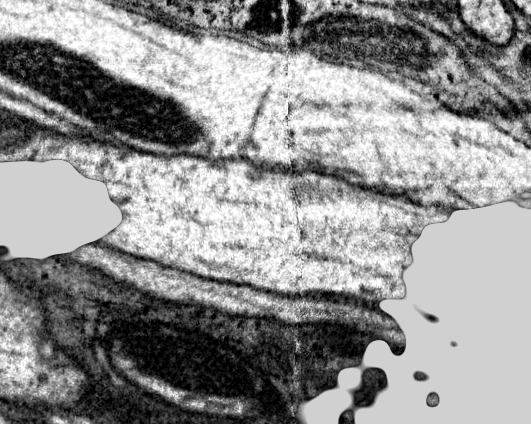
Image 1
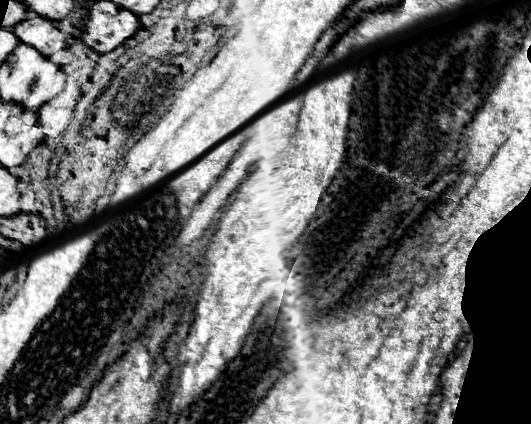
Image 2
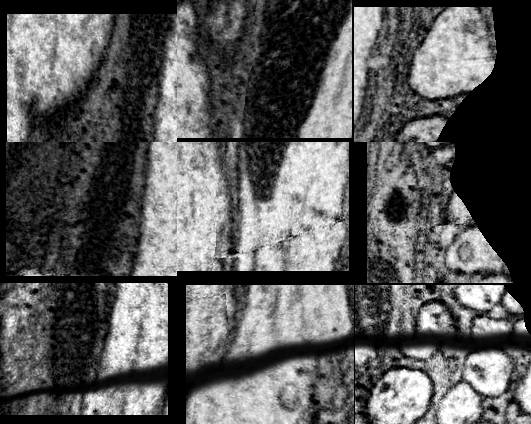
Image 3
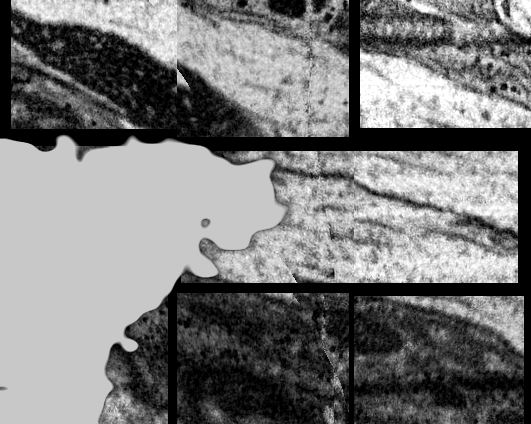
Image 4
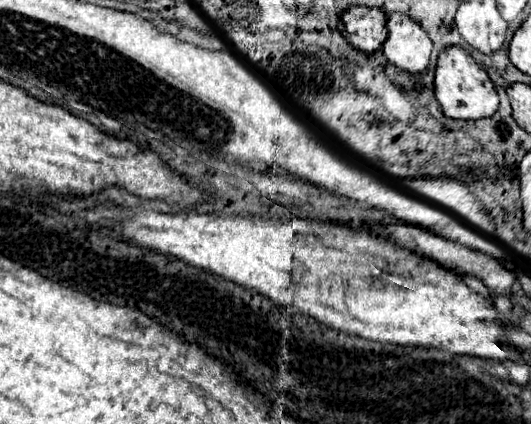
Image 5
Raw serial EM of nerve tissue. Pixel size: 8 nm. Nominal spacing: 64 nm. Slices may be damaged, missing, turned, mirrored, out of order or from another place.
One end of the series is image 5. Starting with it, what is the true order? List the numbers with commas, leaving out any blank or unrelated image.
5, 2, 3, 4, 1

